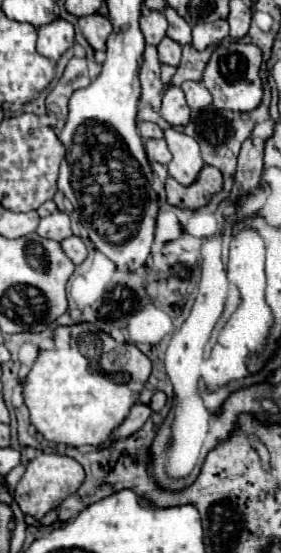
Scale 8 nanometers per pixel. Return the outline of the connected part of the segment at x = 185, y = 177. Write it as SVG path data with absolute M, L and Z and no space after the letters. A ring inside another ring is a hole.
M169 127L163 133L165 133L165 141L169 145L169 151L173 153L173 159L167 167L169 175L175 177L183 185L191 185L197 179L201 165L205 165L201 161L197 141L193 141L193 137L185 135L183 131L179 131L175 127Z

